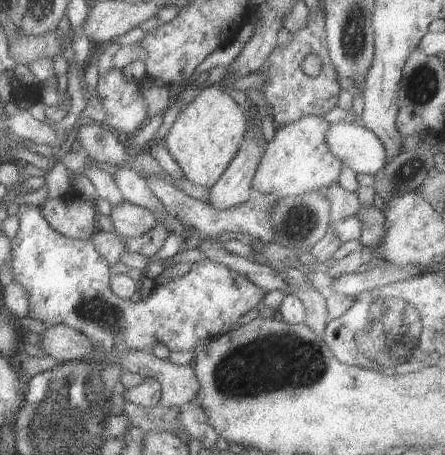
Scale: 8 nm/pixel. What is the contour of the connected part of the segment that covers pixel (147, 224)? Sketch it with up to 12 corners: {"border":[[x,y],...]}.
{"border":[[126,202],[111,220],[125,238],[145,235],[160,221],[144,207]]}

